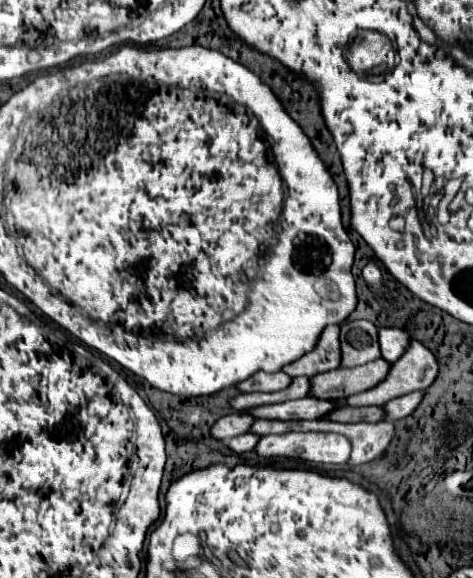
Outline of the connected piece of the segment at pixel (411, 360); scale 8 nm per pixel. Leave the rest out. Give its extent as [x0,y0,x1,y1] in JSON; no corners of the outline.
[346,341,438,407]

